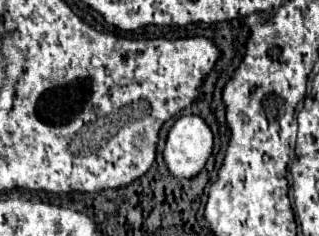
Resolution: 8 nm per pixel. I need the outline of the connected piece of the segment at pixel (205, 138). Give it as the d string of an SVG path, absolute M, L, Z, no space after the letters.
M179 116L171 126L163 160L175 178L193 178L203 168L213 150L211 128L199 116Z

